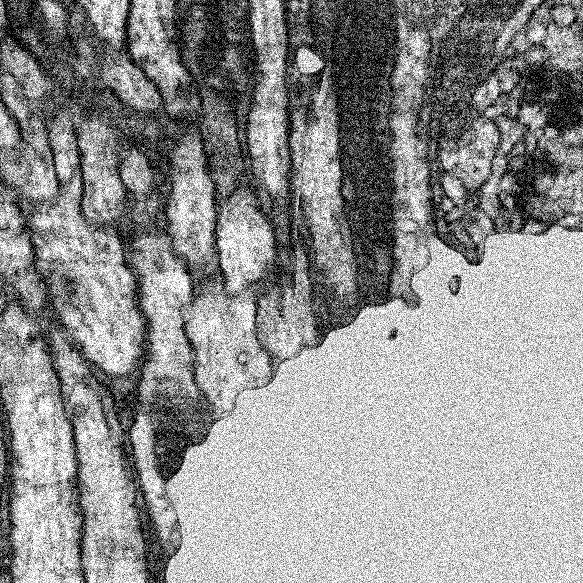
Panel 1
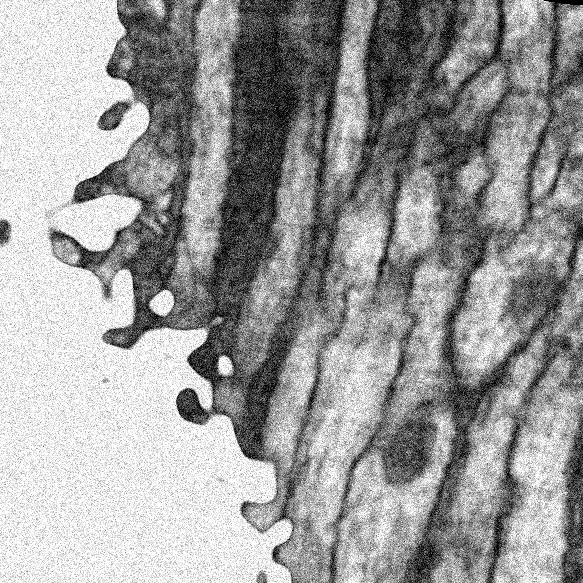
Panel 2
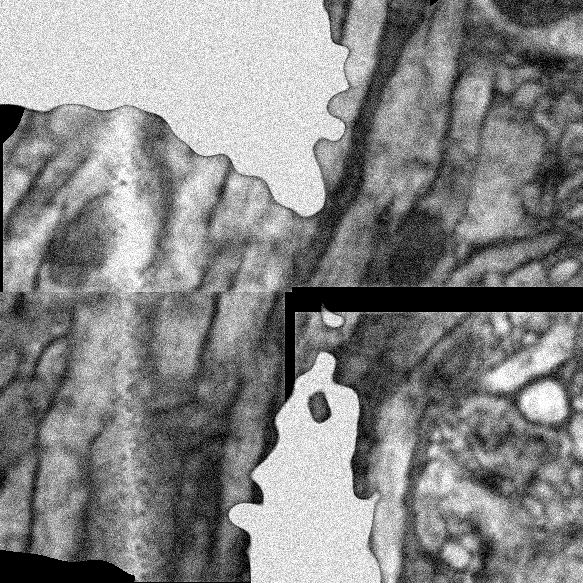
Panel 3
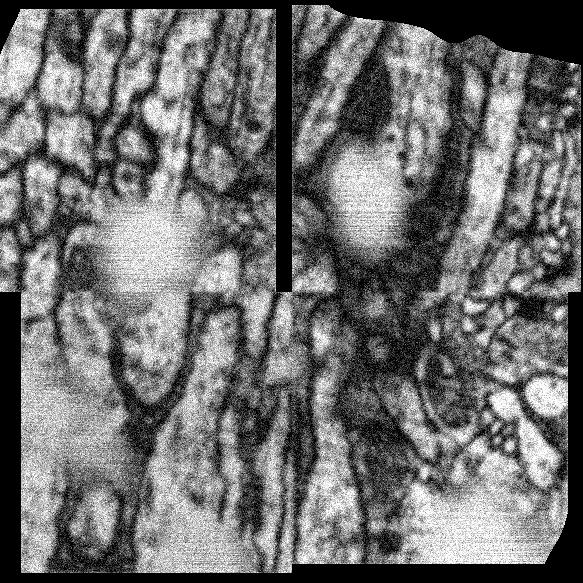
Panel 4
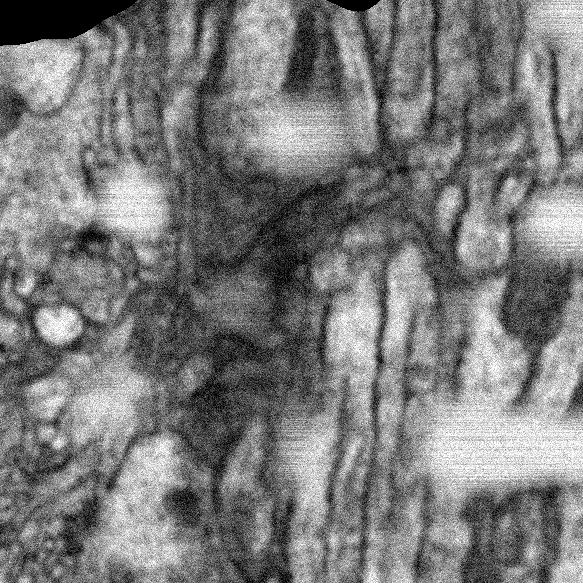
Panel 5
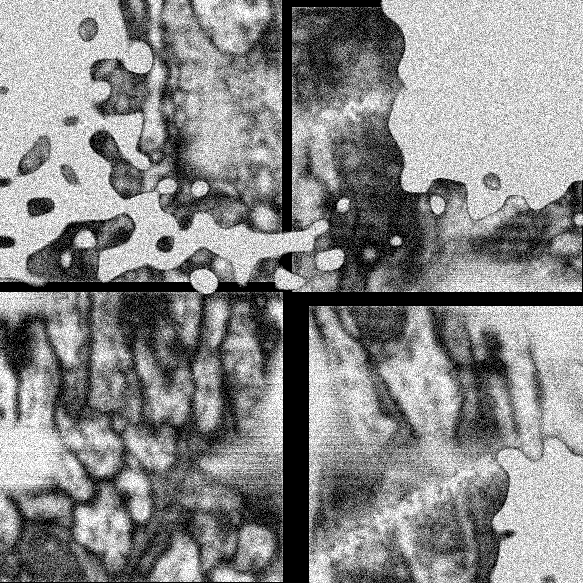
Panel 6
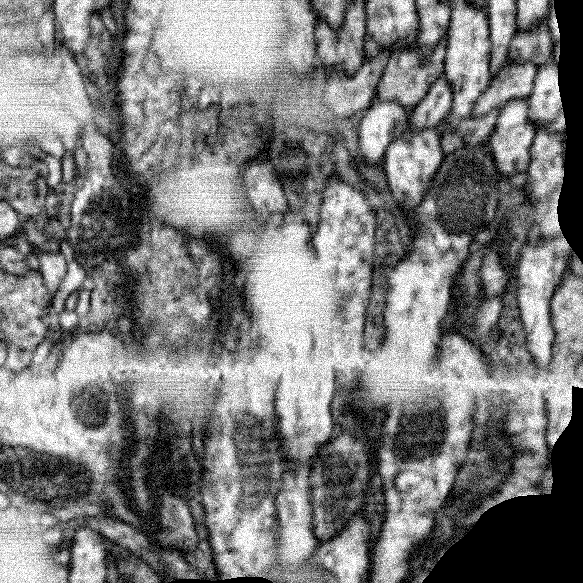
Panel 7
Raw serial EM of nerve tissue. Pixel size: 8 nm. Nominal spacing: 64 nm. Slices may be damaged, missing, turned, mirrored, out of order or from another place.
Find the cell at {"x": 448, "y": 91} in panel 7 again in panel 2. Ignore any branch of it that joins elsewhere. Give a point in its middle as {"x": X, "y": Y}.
{"x": 546, "y": 164}

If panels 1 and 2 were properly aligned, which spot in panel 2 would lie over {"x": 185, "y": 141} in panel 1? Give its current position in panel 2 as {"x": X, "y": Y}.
{"x": 431, "y": 134}

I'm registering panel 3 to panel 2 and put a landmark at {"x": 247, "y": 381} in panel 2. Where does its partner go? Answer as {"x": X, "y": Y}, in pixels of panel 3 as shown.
{"x": 362, "y": 198}

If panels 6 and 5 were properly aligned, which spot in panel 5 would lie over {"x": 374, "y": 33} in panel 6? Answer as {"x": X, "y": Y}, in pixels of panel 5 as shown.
{"x": 224, "y": 354}

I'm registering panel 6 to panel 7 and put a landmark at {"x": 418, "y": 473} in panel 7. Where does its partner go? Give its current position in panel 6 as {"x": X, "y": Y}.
{"x": 443, "y": 566}

